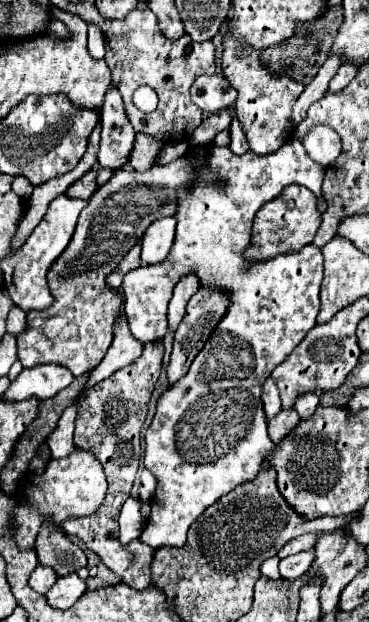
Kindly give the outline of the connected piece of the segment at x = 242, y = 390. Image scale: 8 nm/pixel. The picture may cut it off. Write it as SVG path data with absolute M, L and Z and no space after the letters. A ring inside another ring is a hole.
M290 139L290 143L284 143L278 151L274 153L268 153L268 155L256 155L252 151L248 151L246 155L234 155L230 151L229 147L214 147L209 149L208 156L210 161L206 167L202 167L200 175L198 175L199 186L192 187L190 189L178 189L178 227L176 227L176 241L174 241L174 247L172 251L168 253L168 257L158 263L158 265L140 265L136 269L132 269L130 273L126 273L122 283L122 290L125 297L125 312L128 313L129 329L136 337L140 339L142 343L148 343L148 341L160 341L164 335L166 335L166 309L168 309L168 303L170 303L170 295L176 287L176 283L184 277L184 275L190 275L194 273L200 281L200 285L210 285L210 287L216 287L218 291L222 291L224 295L228 295L228 307L226 307L226 315L220 319L220 323L216 325L214 333L210 335L210 339L206 341L204 349L199 352L194 361L192 362L188 373L182 377L176 385L170 386L160 399L158 399L158 407L156 407L156 415L154 415L154 421L152 425L148 427L146 431L146 453L144 453L144 467L156 477L158 485L156 485L156 493L152 497L152 513L146 521L146 527L140 535L140 539L150 545L152 549L160 549L160 547L182 547L186 543L186 533L190 529L190 525L194 523L194 519L200 517L200 513L214 505L222 495L230 493L234 487L238 487L240 483L244 481L250 481L254 479L266 461L270 461L272 453L274 453L274 443L268 435L268 423L266 423L266 415L264 415L264 407L262 407L262 401L260 401L260 391L262 391L262 385L264 381L270 377L270 373L292 353L292 349L304 339L304 335L316 325L316 315L318 315L318 309L320 309L320 299L318 299L318 293L320 293L320 283L322 283L322 253L318 247L314 245L306 245L302 247L300 251L292 251L292 253L284 253L284 255L276 255L268 261L248 261L244 257L244 251L252 245L252 221L254 221L254 215L256 211L272 201L274 197L278 197L282 193L282 189L286 185L292 185L292 183L298 183L298 185L316 185L316 195L320 197L320 185L322 185L322 179L324 179L324 169L318 167L318 163L314 163L306 151L304 151L304 145L298 141L298 139ZM216 181L222 181L222 185L218 187Z

